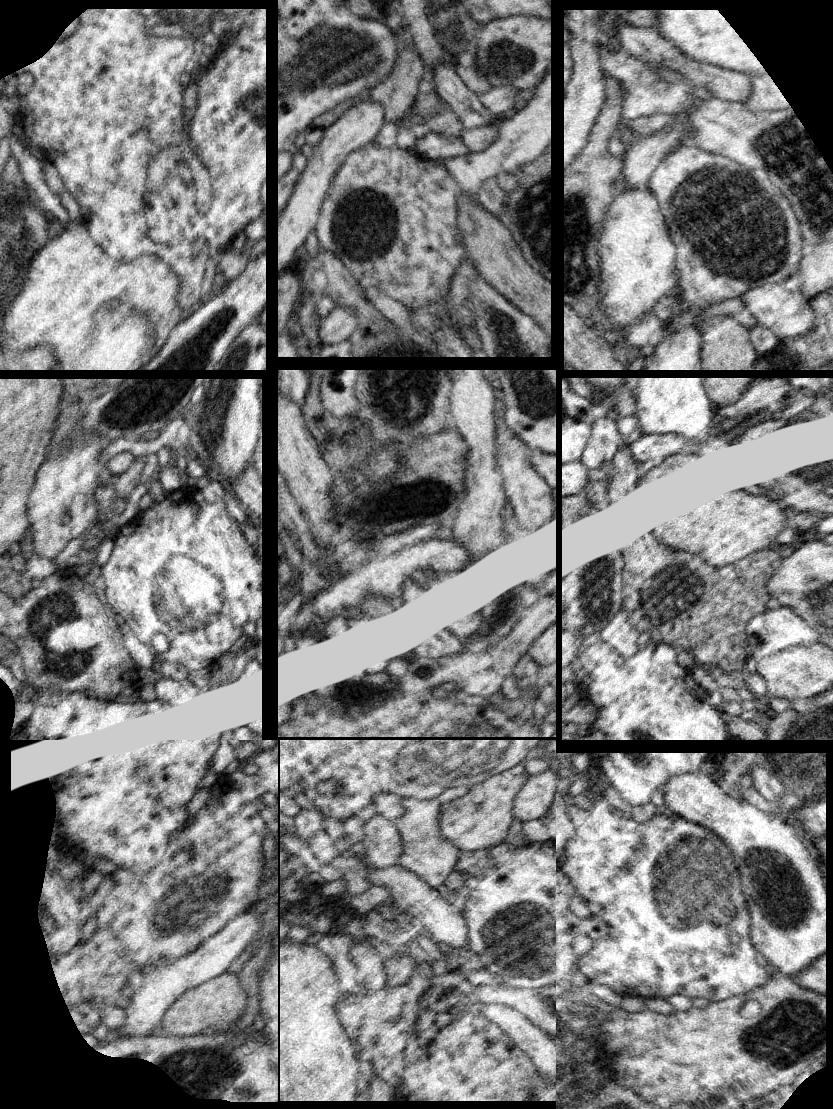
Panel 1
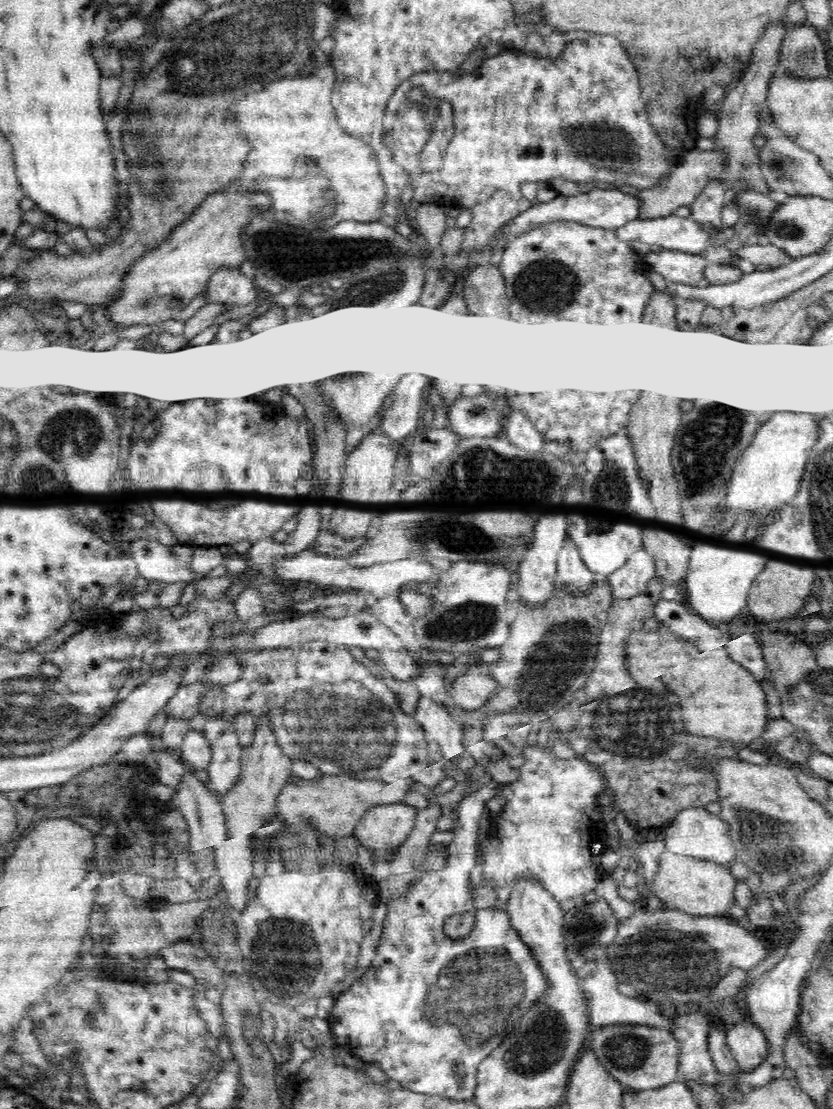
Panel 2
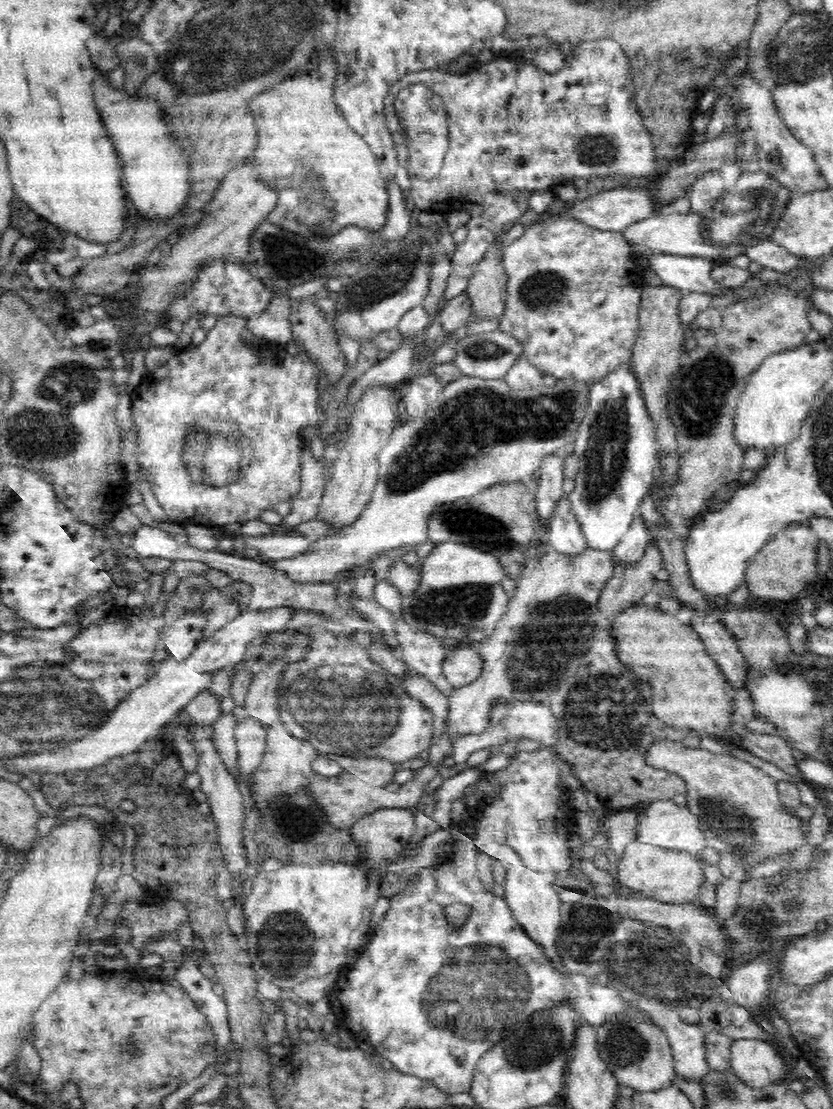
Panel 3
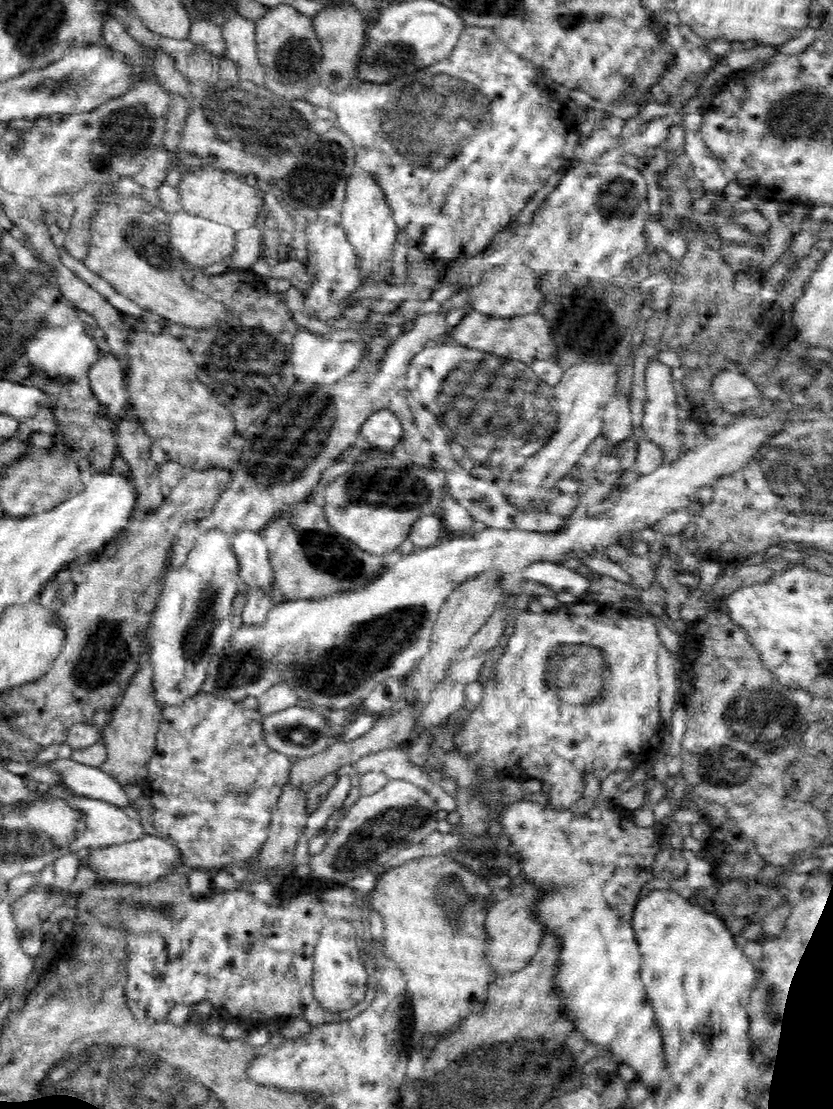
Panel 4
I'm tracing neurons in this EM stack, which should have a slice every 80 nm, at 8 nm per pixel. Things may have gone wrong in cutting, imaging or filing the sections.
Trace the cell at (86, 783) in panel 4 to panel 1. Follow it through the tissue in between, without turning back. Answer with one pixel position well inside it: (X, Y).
(434, 145)

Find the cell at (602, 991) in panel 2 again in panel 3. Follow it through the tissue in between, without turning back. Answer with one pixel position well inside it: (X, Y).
(431, 997)

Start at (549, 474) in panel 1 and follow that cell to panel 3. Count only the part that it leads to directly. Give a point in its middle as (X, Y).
(565, 535)

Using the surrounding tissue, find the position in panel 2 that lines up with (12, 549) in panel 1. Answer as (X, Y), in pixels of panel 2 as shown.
(82, 307)

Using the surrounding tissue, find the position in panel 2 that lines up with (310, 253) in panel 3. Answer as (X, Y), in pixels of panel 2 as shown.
(312, 248)

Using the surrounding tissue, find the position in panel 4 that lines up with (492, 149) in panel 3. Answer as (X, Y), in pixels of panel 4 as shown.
(269, 933)

